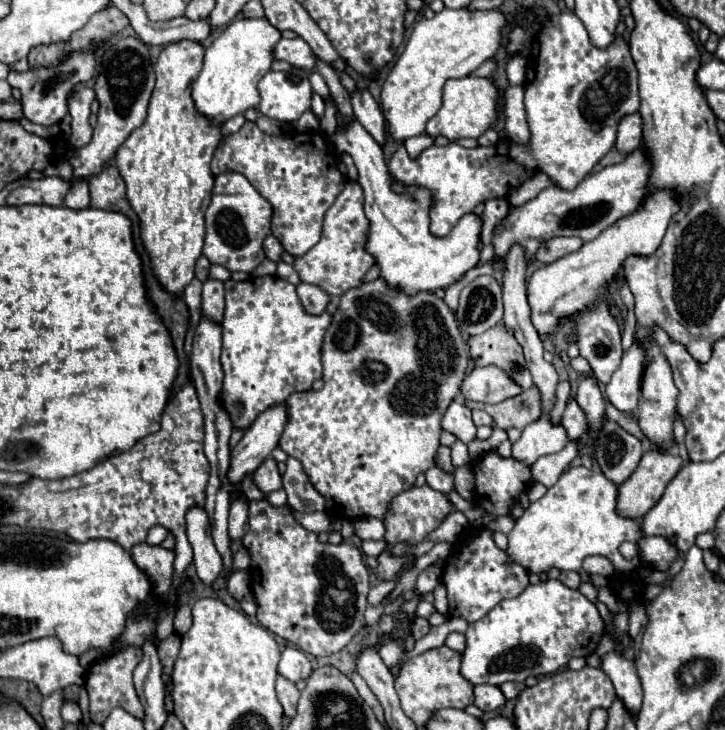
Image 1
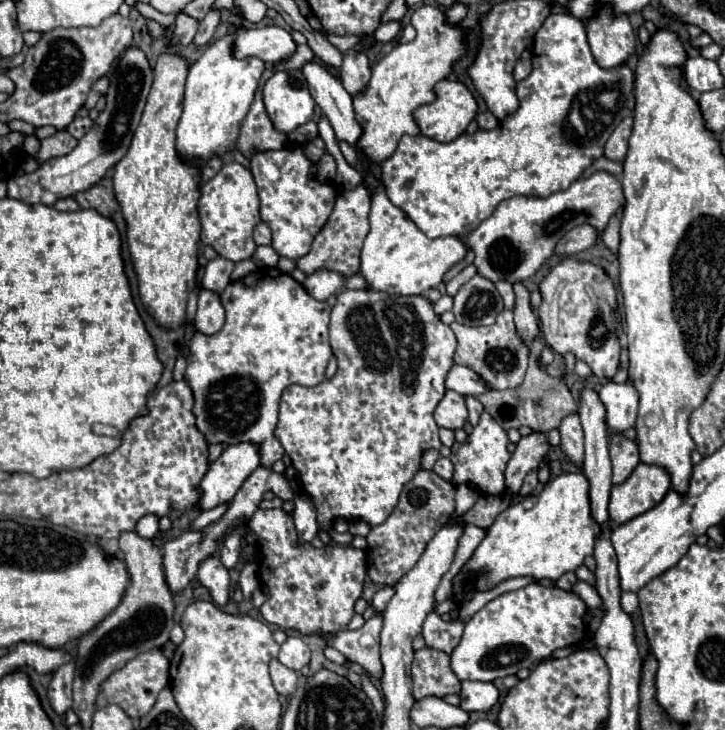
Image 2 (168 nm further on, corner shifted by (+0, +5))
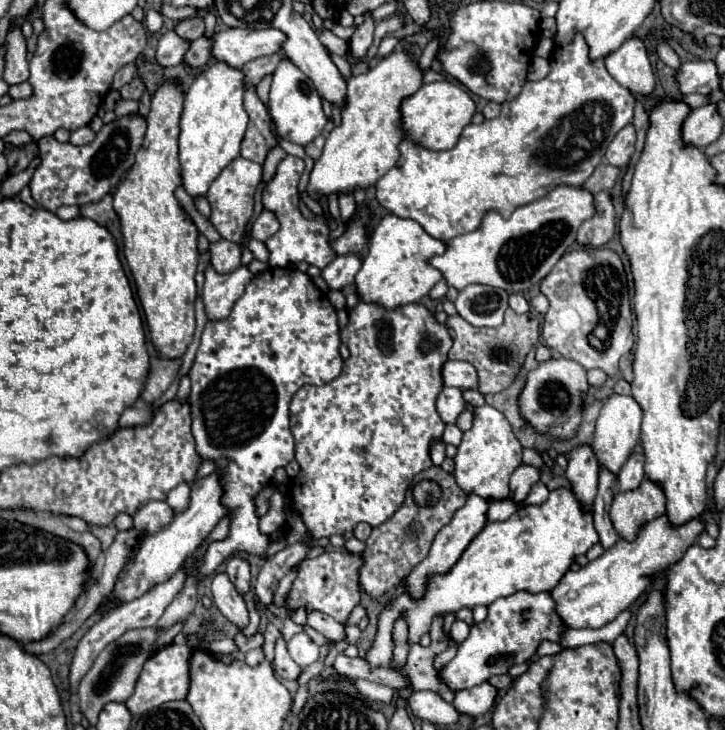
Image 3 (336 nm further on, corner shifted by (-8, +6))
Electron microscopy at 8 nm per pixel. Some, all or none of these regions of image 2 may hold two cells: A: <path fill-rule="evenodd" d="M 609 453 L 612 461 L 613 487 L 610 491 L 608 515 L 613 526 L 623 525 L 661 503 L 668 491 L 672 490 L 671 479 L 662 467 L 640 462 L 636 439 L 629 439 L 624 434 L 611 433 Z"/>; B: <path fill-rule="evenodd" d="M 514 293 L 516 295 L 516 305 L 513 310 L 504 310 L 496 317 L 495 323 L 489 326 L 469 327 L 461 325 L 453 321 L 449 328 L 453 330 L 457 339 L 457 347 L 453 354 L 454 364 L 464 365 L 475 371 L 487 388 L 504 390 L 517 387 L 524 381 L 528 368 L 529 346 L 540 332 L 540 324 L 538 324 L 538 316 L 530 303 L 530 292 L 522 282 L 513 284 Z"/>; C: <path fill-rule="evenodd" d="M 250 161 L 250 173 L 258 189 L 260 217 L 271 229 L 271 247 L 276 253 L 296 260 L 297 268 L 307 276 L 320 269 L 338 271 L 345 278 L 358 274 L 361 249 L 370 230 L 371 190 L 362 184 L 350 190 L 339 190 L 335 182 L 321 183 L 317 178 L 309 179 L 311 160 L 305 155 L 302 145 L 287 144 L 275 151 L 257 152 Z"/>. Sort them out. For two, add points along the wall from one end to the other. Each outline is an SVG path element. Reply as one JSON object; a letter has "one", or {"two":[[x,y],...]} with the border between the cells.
{"A":{"two":[[640,462],[624,481],[613,485]]},"B":{"two":[[512,310],[516,331],[528,347]]},"C":{"two":[[339,190],[333,201],[333,207],[326,223],[314,236],[308,252],[296,260]]}}

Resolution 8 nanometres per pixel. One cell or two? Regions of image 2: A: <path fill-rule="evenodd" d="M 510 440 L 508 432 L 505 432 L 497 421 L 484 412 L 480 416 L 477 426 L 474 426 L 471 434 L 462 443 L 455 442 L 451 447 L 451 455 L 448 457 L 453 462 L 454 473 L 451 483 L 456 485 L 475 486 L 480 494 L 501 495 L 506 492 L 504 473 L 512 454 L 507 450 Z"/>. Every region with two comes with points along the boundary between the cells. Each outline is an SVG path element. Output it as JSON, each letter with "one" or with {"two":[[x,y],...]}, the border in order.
{"A":"one"}

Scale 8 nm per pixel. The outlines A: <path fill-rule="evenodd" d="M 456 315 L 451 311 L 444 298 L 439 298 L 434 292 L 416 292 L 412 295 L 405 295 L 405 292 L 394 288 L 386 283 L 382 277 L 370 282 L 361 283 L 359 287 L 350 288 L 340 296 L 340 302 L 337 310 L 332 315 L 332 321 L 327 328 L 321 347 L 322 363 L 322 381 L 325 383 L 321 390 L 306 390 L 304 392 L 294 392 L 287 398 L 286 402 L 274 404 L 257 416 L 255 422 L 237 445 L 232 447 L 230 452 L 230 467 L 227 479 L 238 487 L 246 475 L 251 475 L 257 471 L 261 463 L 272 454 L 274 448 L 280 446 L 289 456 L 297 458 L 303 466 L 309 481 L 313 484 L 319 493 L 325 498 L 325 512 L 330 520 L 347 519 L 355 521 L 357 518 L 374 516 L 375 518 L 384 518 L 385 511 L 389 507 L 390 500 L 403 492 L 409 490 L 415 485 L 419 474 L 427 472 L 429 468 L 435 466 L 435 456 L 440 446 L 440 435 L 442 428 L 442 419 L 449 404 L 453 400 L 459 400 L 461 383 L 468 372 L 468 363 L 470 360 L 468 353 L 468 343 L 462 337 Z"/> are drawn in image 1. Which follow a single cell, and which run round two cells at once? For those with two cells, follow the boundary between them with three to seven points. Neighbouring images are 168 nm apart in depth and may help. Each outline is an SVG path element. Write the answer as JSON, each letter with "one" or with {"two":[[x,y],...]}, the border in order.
{"A":{"two":[[286,402],[288,415],[278,440],[278,445]]}}

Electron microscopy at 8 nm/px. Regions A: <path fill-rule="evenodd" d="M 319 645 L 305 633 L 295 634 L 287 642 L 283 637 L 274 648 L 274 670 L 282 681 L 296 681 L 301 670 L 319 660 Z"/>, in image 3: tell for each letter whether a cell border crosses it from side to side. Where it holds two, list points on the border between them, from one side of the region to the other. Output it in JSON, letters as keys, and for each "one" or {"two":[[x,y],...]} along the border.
{"A":{"two":[[286,642],[285,647],[289,656],[302,668]]}}

